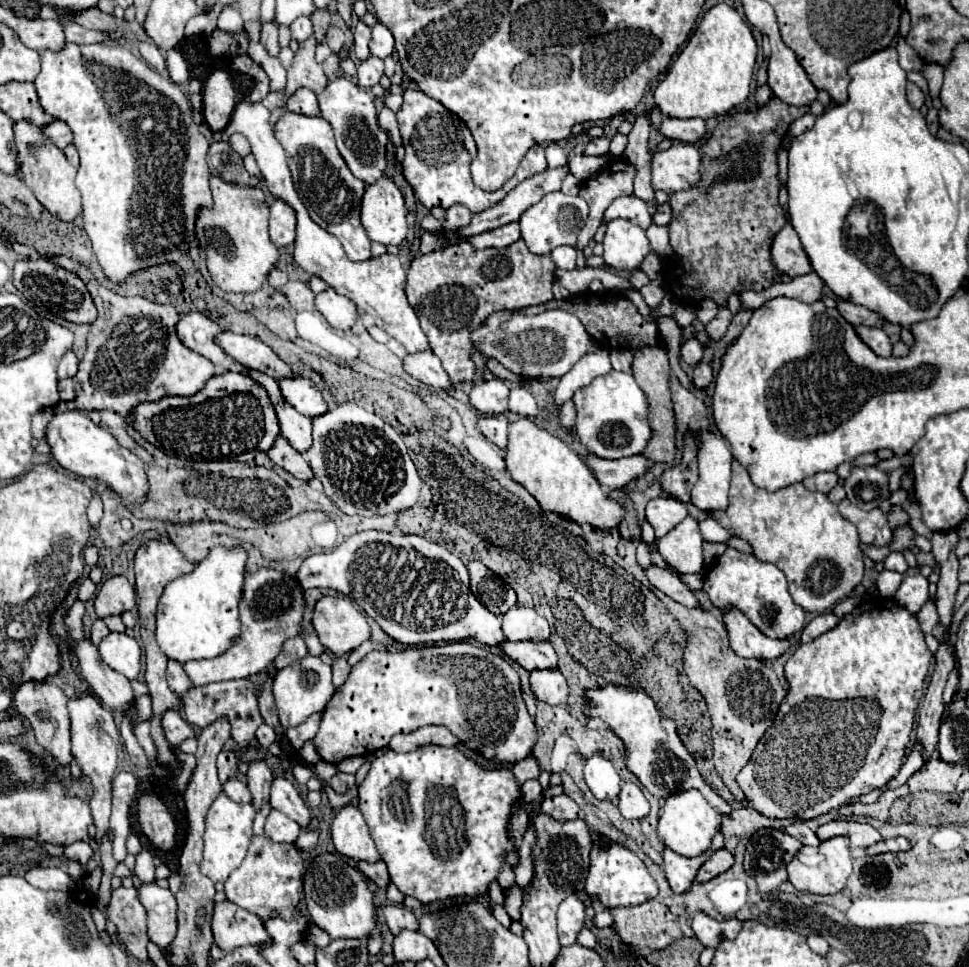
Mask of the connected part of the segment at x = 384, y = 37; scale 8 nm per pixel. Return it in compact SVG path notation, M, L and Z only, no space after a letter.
M377 22L377 24L373 26L373 34L371 34L371 42L369 42L369 50L371 50L371 54L383 60L383 58L391 56L391 52L393 52L393 44L395 44L393 34L391 34L383 24Z

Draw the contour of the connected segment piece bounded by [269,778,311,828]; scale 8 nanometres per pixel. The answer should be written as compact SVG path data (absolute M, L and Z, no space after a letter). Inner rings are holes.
M275 778L271 786L271 806L283 814L287 814L291 820L299 822L301 828L307 828L311 824L311 814L307 804L301 800L299 792L295 790L295 784L287 778Z

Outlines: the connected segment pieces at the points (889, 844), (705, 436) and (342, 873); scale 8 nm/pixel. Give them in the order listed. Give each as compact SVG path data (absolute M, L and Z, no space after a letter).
M889 838L889 840L881 840L877 844L871 844L865 852L869 856L875 856L875 854L883 854L883 852L907 852L911 848L909 840L907 838Z
M701 432L699 440L699 482L691 492L691 502L703 512L725 510L733 456L719 434Z
M321 854L313 858L305 876L303 876L303 890L305 890L305 906L309 910L311 920L325 930L333 940L335 938L369 938L371 930L375 928L375 908L373 908L373 894L369 892L365 876L347 864L339 854Z

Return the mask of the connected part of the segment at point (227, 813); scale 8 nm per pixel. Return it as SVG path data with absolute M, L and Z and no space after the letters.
M219 794L217 800L211 804L205 820L205 850L203 850L203 862L201 862L201 872L211 878L213 882L225 882L227 876L241 866L247 846L251 842L251 826L253 826L255 810L251 804L239 804L233 802L227 794Z

